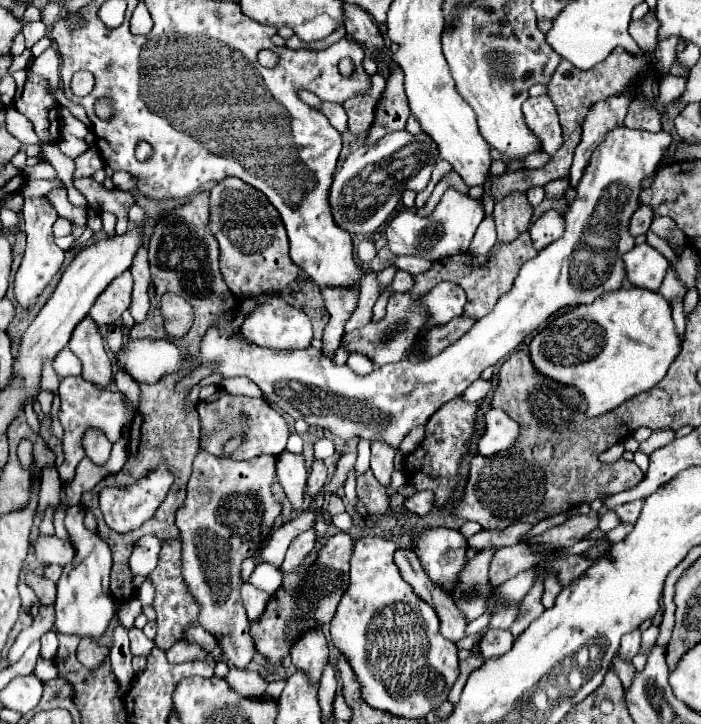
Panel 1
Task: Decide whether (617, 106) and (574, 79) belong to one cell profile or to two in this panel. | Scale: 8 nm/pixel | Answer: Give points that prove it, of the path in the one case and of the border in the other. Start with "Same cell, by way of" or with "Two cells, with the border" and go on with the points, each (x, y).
Two cells, with the border (577, 146), (581, 141), (582, 123), (586, 120), (587, 114), (595, 104), (608, 100), (613, 96), (627, 95), (628, 93), (633, 95)

